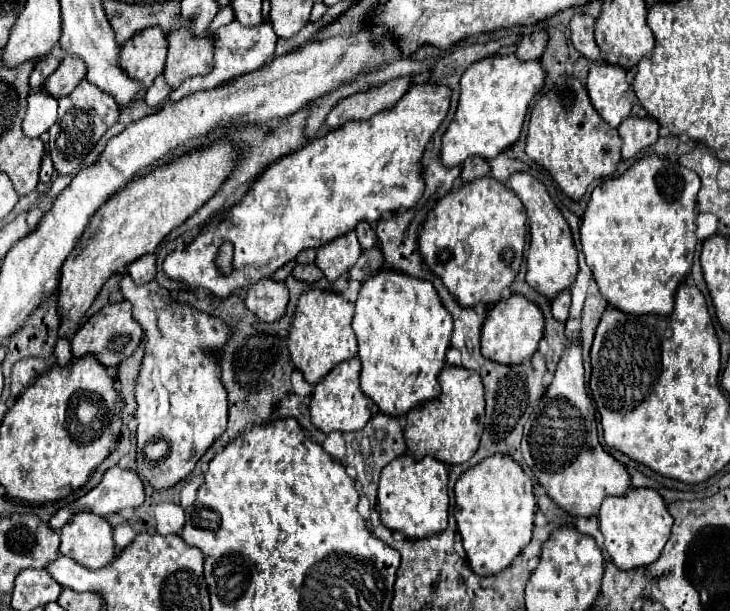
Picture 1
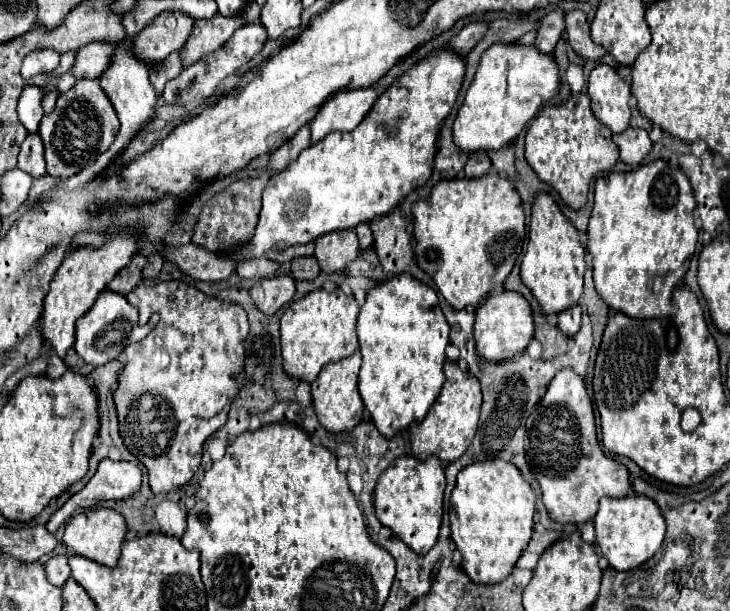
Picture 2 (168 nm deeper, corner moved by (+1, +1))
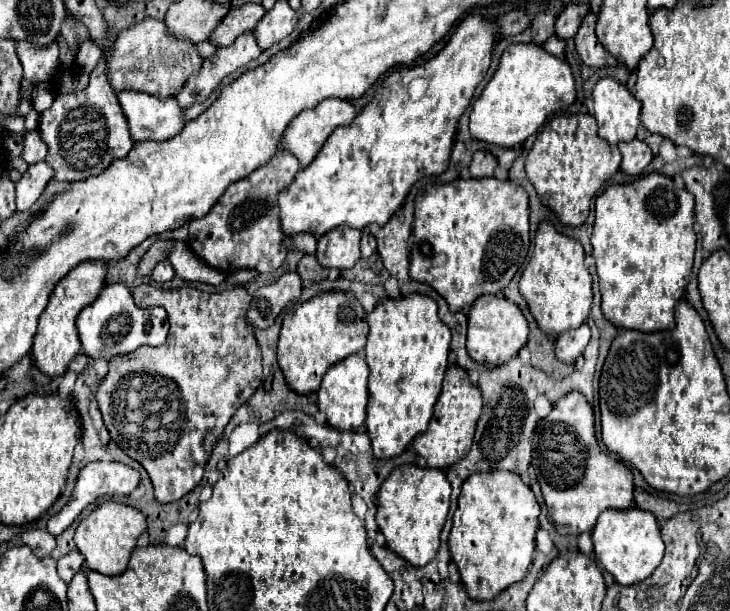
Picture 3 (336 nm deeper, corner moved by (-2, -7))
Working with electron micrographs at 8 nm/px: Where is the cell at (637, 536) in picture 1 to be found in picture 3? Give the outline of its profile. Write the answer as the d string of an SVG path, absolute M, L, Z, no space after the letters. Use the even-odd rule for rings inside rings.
M630 508L626 512L604 510L592 530L594 556L598 564L614 576L622 586L630 586L648 578L660 564L664 556L664 542L660 536L660 526L652 512Z

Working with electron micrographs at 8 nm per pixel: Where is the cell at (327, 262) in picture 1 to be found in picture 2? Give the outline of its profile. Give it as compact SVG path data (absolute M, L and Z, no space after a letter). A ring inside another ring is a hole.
M341 230L319 236L315 242L315 258L325 274L345 270L359 256L359 242L355 230Z

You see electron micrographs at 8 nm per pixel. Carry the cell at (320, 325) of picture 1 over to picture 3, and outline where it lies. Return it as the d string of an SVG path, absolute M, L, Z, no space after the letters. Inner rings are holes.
M348 292L316 294L308 302L296 306L284 316L278 340L278 364L288 386L298 394L316 392L326 370L346 356L360 352L366 344L366 336L366 312Z

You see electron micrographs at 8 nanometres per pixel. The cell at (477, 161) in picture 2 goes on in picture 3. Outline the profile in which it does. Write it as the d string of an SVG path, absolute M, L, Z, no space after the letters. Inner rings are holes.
M478 150L472 158L470 174L472 174L472 178L488 178L488 176L494 176L496 166L498 166L498 160L494 154Z

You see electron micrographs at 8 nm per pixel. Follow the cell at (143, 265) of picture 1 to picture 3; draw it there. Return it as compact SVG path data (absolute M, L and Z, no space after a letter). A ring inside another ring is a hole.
M164 260L164 262L160 262L156 268L154 268L154 272L152 272L152 278L156 280L156 282L168 282L168 280L172 280L174 278L174 268L172 268L172 264L168 262L168 260Z

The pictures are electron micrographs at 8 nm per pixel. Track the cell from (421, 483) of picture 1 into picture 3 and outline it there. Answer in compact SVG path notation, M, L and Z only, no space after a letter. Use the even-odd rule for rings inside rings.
M414 464L396 468L378 492L376 522L386 538L386 548L414 568L428 564L440 546L440 532L448 516L448 506L450 482L442 470L420 468Z

